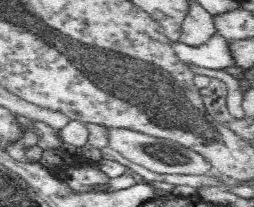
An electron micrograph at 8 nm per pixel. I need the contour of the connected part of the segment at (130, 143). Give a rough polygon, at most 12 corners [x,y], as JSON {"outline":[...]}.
{"outline":[[107,128],[110,148],[149,171],[213,173],[180,143],[126,128]]}

